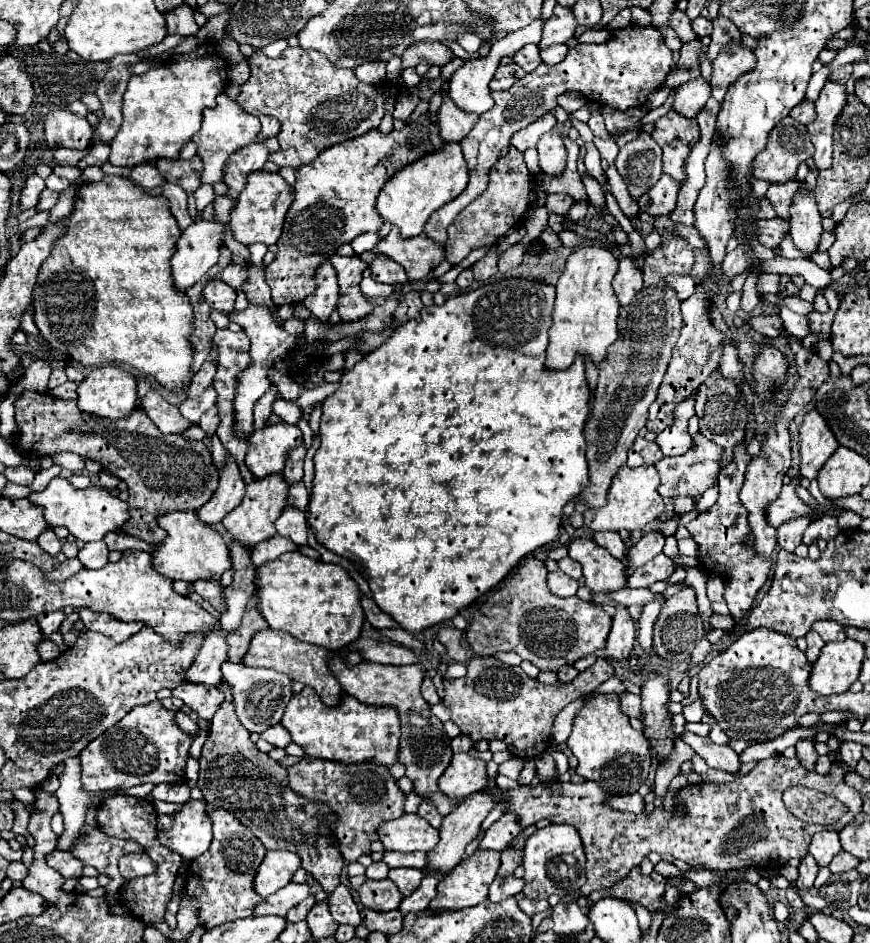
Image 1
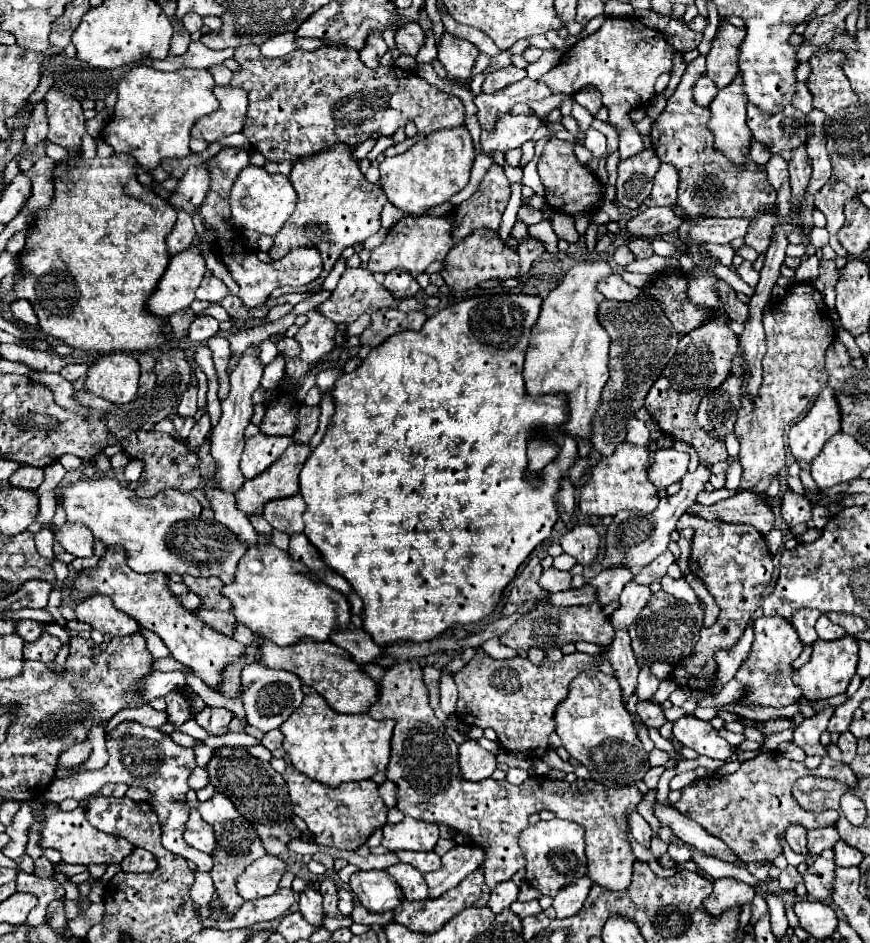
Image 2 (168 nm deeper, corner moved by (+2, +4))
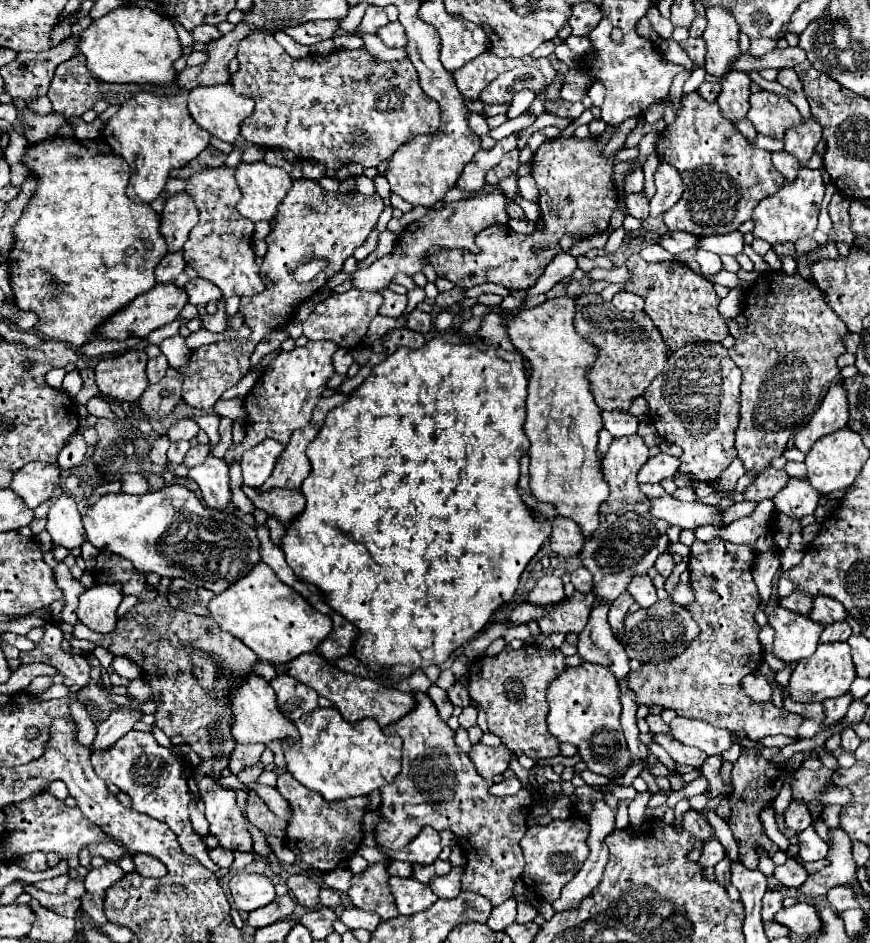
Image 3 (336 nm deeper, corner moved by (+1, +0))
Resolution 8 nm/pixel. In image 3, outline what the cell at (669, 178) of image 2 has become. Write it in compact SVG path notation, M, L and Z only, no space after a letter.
M662 161L654 173L654 181L656 181L656 195L650 201L650 217L662 215L666 209L670 209L672 205L676 205L676 201L680 199L684 187L680 181L680 173L674 169L674 165Z

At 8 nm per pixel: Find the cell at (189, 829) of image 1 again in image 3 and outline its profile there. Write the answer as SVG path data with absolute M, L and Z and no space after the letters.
M224 847L210 849L210 857L212 857L212 861L214 861L216 865L220 865L220 867L230 867L230 865L234 863L232 851L228 851L228 849L224 849Z

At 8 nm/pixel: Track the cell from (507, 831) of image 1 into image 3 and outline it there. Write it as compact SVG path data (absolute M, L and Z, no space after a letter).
M452 867L452 871L446 877L434 877L434 881L430 881L430 889L440 899L454 899L454 897L458 897L462 871L464 871L464 867Z

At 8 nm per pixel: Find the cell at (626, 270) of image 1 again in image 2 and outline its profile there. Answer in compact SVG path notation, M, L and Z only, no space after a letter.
M613 273L609 275L607 279L603 279L597 287L607 299L615 299L615 301L633 301L641 289L639 287L633 287L629 285L619 273Z

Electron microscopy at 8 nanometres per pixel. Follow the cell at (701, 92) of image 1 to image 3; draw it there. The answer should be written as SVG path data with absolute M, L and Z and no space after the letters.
M704 81L704 83L698 87L698 95L700 95L702 99L706 99L706 101L716 101L718 93L720 93L720 83L708 83L708 81Z

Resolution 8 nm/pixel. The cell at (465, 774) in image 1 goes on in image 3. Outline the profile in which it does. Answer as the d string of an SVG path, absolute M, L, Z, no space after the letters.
M478 743L472 747L470 759L482 777L492 779L494 775L502 775L510 767L512 753L510 753L510 749L506 749L506 745L486 747L486 745Z

